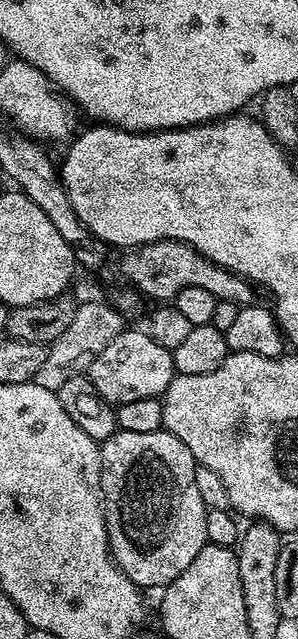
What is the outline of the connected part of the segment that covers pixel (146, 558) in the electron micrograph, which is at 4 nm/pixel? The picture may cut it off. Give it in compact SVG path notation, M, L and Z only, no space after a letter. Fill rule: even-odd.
M160 429L149 433L133 433L116 430L99 448L99 489L103 516L107 522L107 541L111 548L111 557L116 567L126 573L136 587L166 588L189 565L193 557L207 546L205 517L208 504L203 504L203 495L199 492L199 483L195 480L197 464L193 453L172 431Z

